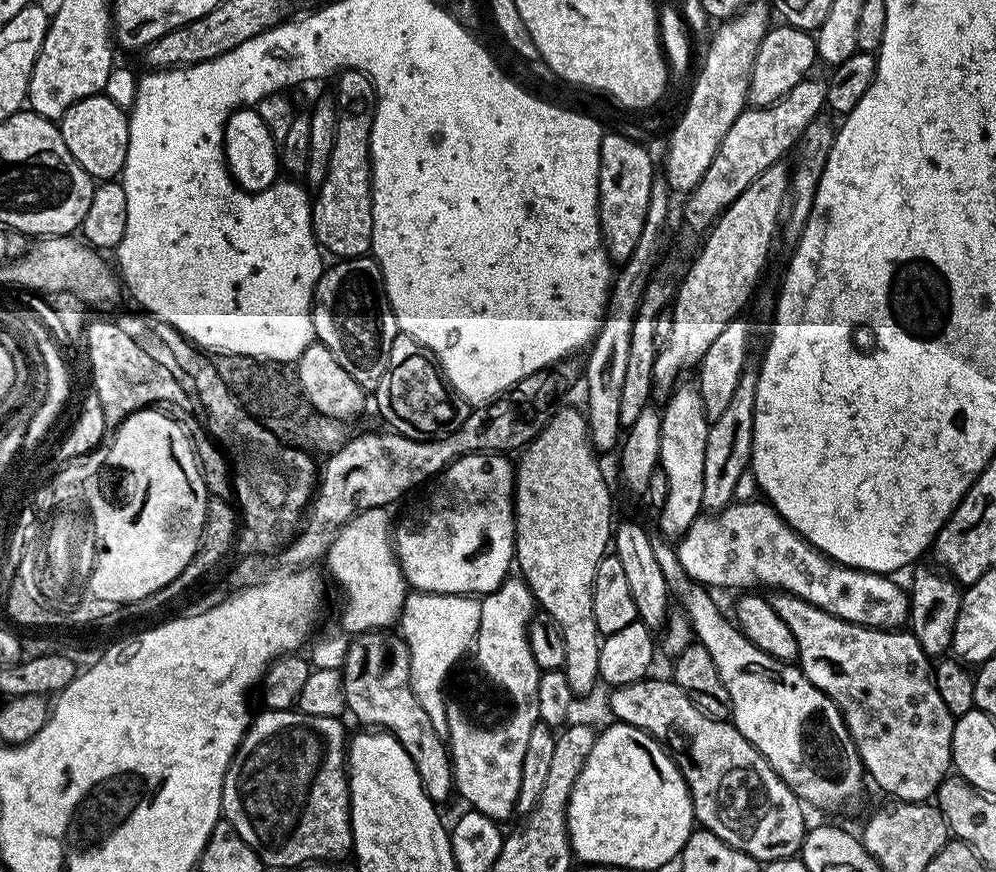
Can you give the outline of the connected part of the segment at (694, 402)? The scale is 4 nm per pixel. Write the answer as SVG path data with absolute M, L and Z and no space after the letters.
M677 383L672 395L662 408L662 450L659 468L666 470L666 482L670 482L670 494L666 494L666 506L658 510L658 525L662 535L679 538L702 515L702 462L706 462L706 434L710 421L706 418L699 387L695 383Z

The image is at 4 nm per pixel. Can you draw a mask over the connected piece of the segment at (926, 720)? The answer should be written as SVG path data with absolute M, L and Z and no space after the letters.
M773 591L770 596L774 610L786 626L790 626L790 634L794 634L794 642L798 642L798 667L804 676L818 690L822 690L838 706L838 710L844 719L844 725L850 730L850 738L856 743L856 749L860 755L860 760L864 763L864 770L869 781L872 780L885 792L885 797L894 800L909 800L910 802L928 802L935 797L940 784L953 771L952 766L952 735L956 725L950 710L946 710L946 702L942 702L942 697L938 695L938 686L934 675L933 665L930 658L922 650L918 638L914 638L908 630L889 630L886 628L867 628L858 626L854 622L846 622L842 618L834 618L826 614L826 610L818 610L818 606L810 606L810 602L802 602L789 592Z

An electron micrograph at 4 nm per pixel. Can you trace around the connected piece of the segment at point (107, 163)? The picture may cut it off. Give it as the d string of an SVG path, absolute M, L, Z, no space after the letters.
M103 94L74 102L70 110L60 117L58 127L62 142L66 142L66 150L74 154L78 166L82 166L82 170L86 170L93 181L103 182L123 173L128 153L128 117L125 109Z

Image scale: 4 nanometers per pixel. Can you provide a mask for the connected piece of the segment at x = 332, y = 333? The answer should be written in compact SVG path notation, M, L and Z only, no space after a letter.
M371 255L354 256L341 259L336 265L325 267L316 283L316 293L312 296L312 321L316 340L324 344L338 358L338 363L350 373L350 378L366 390L375 390L386 374L390 362L390 346L398 335L396 319L388 296L384 292L384 279L380 264Z

